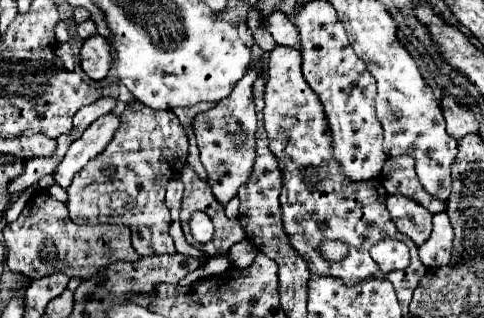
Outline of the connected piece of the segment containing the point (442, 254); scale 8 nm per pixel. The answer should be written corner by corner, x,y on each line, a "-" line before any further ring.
441,212
435,214
433,234
429,242
425,242
419,248
419,258
427,268
439,268
441,264
447,264
451,260
451,252
453,252
453,228
449,216

